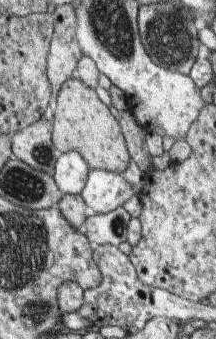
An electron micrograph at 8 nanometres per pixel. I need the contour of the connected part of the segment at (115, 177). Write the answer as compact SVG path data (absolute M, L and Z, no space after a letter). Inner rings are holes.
M90 170L86 177L82 200L89 214L106 214L120 208L135 193L120 174Z

